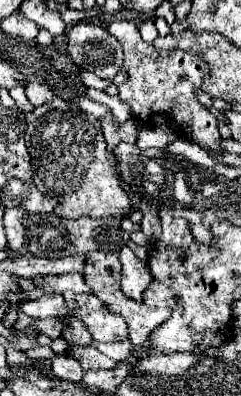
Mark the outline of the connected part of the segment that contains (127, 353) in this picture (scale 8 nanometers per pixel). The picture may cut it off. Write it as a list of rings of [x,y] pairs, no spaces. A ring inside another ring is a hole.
[[[129,340],[117,343],[93,342],[92,346],[117,363],[127,361],[132,356],[134,350],[134,346]]]

